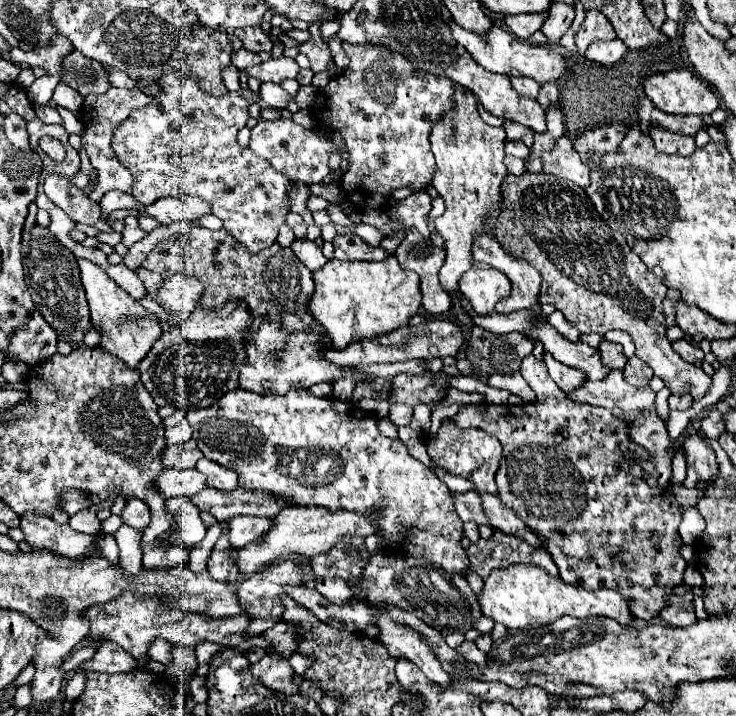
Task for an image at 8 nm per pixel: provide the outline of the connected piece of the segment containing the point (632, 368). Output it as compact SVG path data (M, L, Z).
M633 355L623 369L623 377L633 387L647 387L653 377L653 369L645 365L645 361L641 361L637 355Z

